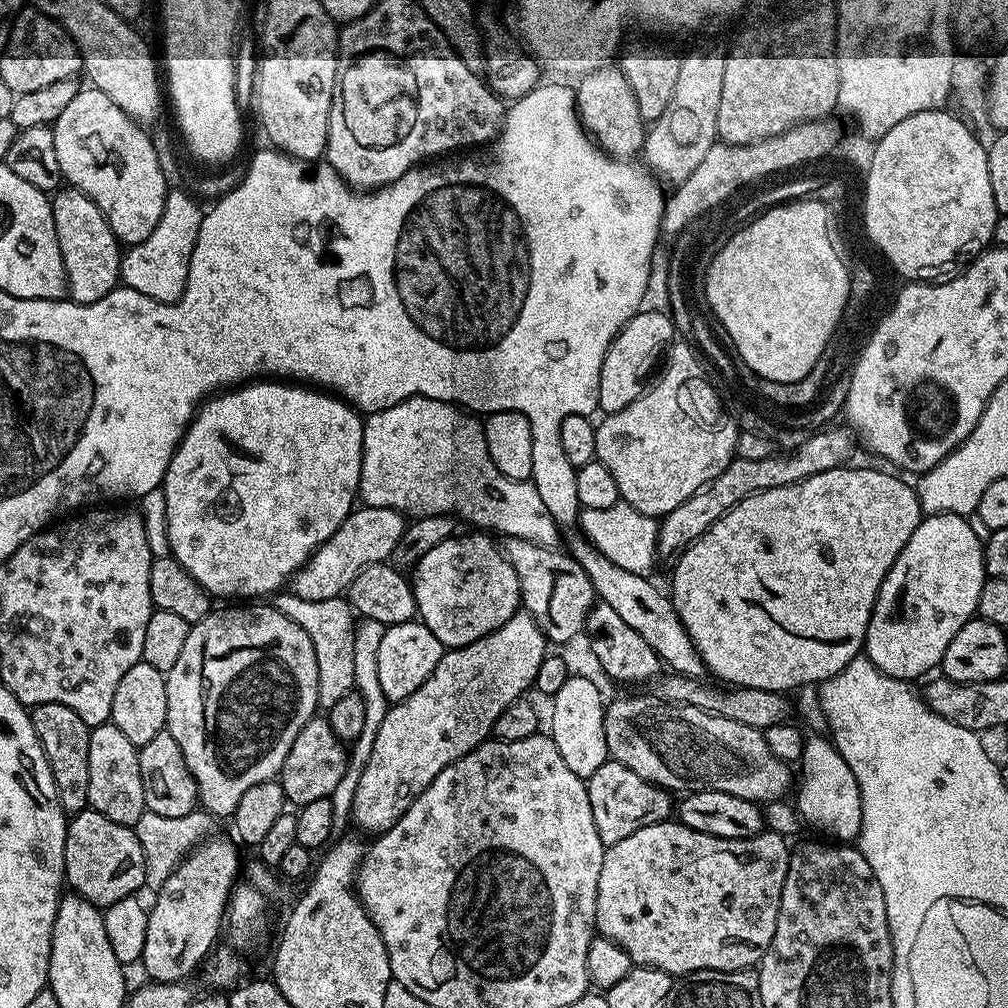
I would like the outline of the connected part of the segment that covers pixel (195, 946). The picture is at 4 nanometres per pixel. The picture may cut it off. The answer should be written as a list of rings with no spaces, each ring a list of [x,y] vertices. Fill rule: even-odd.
[[[208,838],[192,849],[155,893],[156,905],[147,909],[146,942],[140,960],[149,981],[157,984],[187,981],[187,976],[200,963],[201,967],[217,947],[220,923],[223,925],[226,920],[228,897],[238,880],[240,856],[235,843],[214,839]]]

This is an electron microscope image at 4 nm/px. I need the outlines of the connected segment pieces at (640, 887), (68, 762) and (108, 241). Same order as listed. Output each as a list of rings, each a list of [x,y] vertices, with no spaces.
[[[669,818],[654,826],[642,826],[642,830],[634,830],[630,838],[622,838],[622,842],[614,842],[604,849],[602,874],[598,878],[598,902],[596,903],[596,926],[599,935],[618,942],[630,954],[633,965],[645,968],[661,968],[663,972],[680,978],[690,972],[738,972],[759,965],[765,951],[772,945],[776,933],[776,923],[780,913],[782,886],[786,882],[788,862],[790,859],[789,841],[776,832],[767,830],[745,840],[718,838],[698,830],[690,830],[690,826]]]
[[[58,702],[38,704],[31,709],[32,725],[44,747],[48,765],[54,778],[54,786],[58,794],[58,802],[65,814],[75,814],[88,807],[88,791],[90,790],[90,726],[82,722],[70,706],[62,706]]]
[[[64,186],[51,197],[52,217],[58,246],[68,276],[68,291],[77,304],[93,304],[110,294],[121,283],[120,257],[122,245],[106,222],[102,210],[78,189]]]

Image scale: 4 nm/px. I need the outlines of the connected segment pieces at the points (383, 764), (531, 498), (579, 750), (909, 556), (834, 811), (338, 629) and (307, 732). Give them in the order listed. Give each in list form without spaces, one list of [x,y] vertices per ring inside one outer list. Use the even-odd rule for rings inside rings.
[[[518,610],[498,630],[478,638],[473,644],[467,644],[464,648],[454,648],[445,651],[444,657],[438,662],[438,666],[434,666],[430,678],[426,678],[426,682],[422,682],[422,686],[418,686],[418,690],[414,690],[414,694],[410,694],[410,698],[393,703],[389,707],[386,718],[382,718],[382,726],[378,726],[378,735],[374,738],[374,750],[370,750],[370,762],[366,762],[366,770],[362,772],[362,778],[358,780],[358,791],[354,794],[352,820],[355,827],[357,824],[358,827],[372,832],[371,834],[379,834],[388,831],[389,828],[393,828],[398,822],[398,818],[402,818],[402,814],[406,814],[406,810],[410,810],[412,803],[428,789],[430,782],[434,782],[434,778],[438,778],[438,774],[442,774],[442,770],[446,770],[446,766],[458,762],[458,758],[470,754],[470,750],[474,750],[492,736],[492,727],[498,718],[498,714],[502,714],[502,710],[506,710],[506,706],[510,706],[515,700],[521,699],[527,693],[524,692],[527,688],[531,689],[535,685],[538,666],[542,666],[549,648],[549,641],[545,637],[543,629],[536,623],[536,619],[534,619],[531,613]]]
[[[412,396],[398,406],[371,413],[364,420],[359,499],[370,507],[395,508],[403,514],[464,515],[466,519],[481,524],[484,527],[481,529],[501,532],[501,537],[504,538],[514,536],[535,544],[555,545],[558,525],[540,504],[538,490],[532,485],[531,479],[516,481],[502,474],[488,456],[483,427],[472,420],[463,420],[456,412],[459,411],[445,401]],[[448,460],[452,460],[452,476],[448,476]]]
[[[569,675],[566,686],[551,697],[552,729],[550,735],[558,746],[558,754],[566,761],[566,766],[574,770],[581,778],[587,778],[610,759],[606,746],[606,730],[604,729],[604,710],[606,707],[600,688],[588,676]]]
[[[952,512],[925,515],[914,534],[910,534],[910,542],[906,542],[902,554],[898,554],[894,566],[890,566],[878,590],[864,639],[869,662],[878,666],[878,670],[882,670],[887,676],[916,682],[919,676],[927,677],[931,668],[939,669],[946,654],[946,646],[954,642],[954,634],[958,634],[958,630],[962,630],[962,626],[966,626],[966,622],[977,615],[978,598],[986,579],[984,544],[968,523],[965,517],[955,516]]]
[[[805,739],[804,754],[798,761],[800,767],[800,776],[798,772],[798,784],[800,780],[800,789],[796,792],[794,803],[800,819],[805,825],[813,824],[820,832],[825,832],[825,837],[835,838],[840,842],[852,842],[859,837],[860,827],[862,826],[862,798],[860,797],[860,787],[854,778],[854,774],[850,770],[850,766],[842,758],[842,754],[838,754],[836,745],[831,739],[812,740]]]
[[[295,594],[284,595],[275,597],[274,607],[282,614],[286,614],[286,618],[298,622],[298,626],[302,626],[306,634],[310,634],[310,642],[314,642],[314,658],[318,662],[319,707],[329,710],[343,695],[353,691],[356,686],[354,682],[354,630],[358,620],[354,615],[354,609],[343,595],[321,600],[298,598]]]
[[[327,719],[308,720],[306,726],[298,730],[298,738],[294,738],[294,746],[290,746],[290,754],[286,754],[286,762],[278,777],[285,801],[289,805],[299,806],[306,802],[318,802],[318,798],[331,797],[347,765],[345,745],[333,734]]]

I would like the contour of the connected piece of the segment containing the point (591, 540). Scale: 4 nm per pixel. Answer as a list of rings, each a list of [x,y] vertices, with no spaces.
[[[621,502],[606,510],[583,509],[578,517],[578,528],[585,532],[587,543],[601,552],[614,566],[630,570],[630,574],[648,576],[658,561],[660,543],[660,525],[657,517],[647,516],[638,510],[629,508]]]

